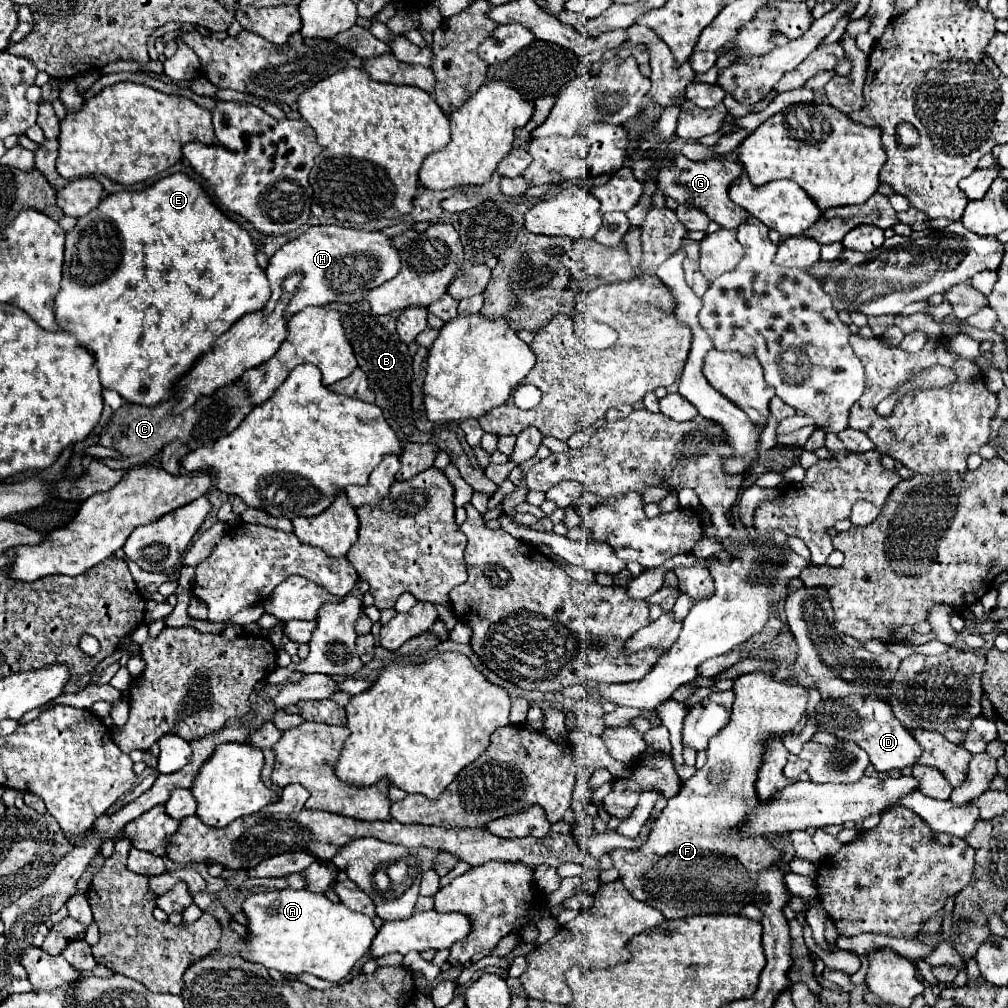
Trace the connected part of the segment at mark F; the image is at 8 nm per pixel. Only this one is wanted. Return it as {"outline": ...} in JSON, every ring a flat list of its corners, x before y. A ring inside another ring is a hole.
{"outline":[[758,668,750,674,742,674,734,680,736,702,732,706,732,718,722,732,710,738,706,750,706,764,686,782,682,782,680,792,668,800,666,808,660,812,650,840,638,850,612,850,610,858,614,868,620,872,620,880,626,884,630,894,660,910,666,918,684,918,694,914,740,914,744,906,754,902,756,894,756,878,758,872,772,866,776,862,776,854,766,838,746,836,746,838,728,838,742,822,750,816,750,808,756,804,756,778,762,766,762,756,766,750,766,742,772,736,788,736,794,726,800,722,806,702,808,690,800,684,788,684,774,680,776,668]]}

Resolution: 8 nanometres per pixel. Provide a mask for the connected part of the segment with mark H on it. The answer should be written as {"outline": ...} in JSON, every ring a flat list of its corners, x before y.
{"outline":[[310,226,296,240,286,242,266,266,266,278,272,296,264,308,270,314,282,296,282,282,292,274,302,274,302,280,286,306,286,316,300,312,306,306,326,306,332,302,360,302,364,292,394,278,400,270,398,250,392,248,390,238,380,232,364,232,342,226]]}

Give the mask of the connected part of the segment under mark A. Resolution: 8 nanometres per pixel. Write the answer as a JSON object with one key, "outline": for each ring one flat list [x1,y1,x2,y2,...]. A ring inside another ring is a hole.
{"outline":[[270,890,248,894,242,902,248,920,248,934,238,944,240,958,276,968,284,974,314,974,322,980,340,982,368,954,376,928,366,914,354,912,344,904,330,902,324,894,308,890]]}

